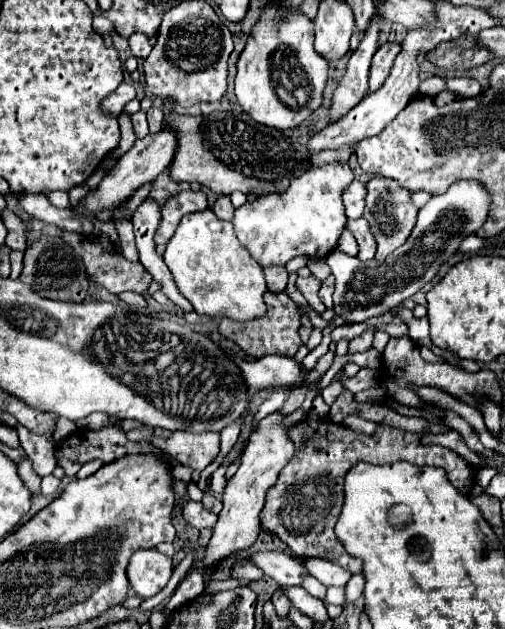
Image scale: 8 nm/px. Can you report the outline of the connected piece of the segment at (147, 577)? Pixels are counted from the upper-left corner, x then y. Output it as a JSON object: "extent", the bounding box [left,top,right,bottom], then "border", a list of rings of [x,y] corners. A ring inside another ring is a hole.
{"extent":[127,549,173,597],"border":[[[139,549],[127,565],[127,577],[133,591],[141,597],[157,595],[171,579],[173,563],[155,549]]]}

